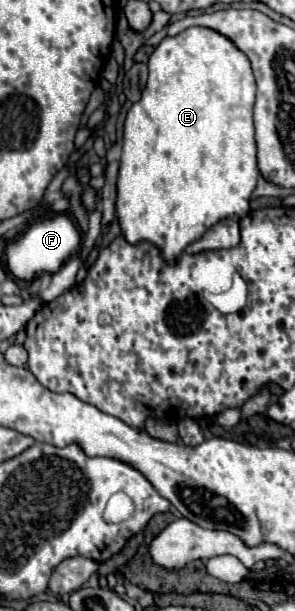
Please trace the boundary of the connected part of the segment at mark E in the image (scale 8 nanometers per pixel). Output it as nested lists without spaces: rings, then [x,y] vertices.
[[[188,27],[186,31],[164,37],[154,53],[148,59],[148,81],[142,91],[142,97],[138,103],[134,103],[126,115],[124,121],[124,145],[122,145],[122,157],[120,157],[120,173],[118,173],[118,197],[116,197],[116,213],[122,227],[124,237],[130,243],[138,241],[150,241],[156,247],[160,247],[166,261],[174,261],[188,243],[194,243],[204,235],[208,227],[218,223],[220,219],[242,219],[250,209],[250,193],[256,187],[256,181],[260,177],[260,169],[256,163],[256,141],[254,141],[254,123],[252,123],[252,109],[254,109],[254,95],[256,95],[256,83],[252,75],[252,67],[248,57],[222,33],[208,29],[208,27]]]

